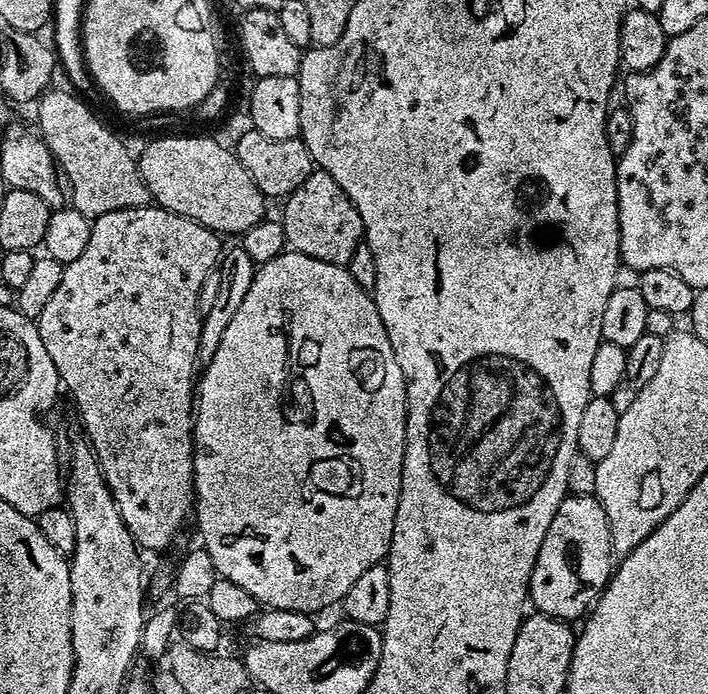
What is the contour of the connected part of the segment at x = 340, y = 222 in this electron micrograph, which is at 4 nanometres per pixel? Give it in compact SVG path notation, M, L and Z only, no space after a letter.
M323 170L313 171L308 177L308 183L301 184L287 200L288 205L282 217L287 247L327 264L347 265L352 259L352 253L361 247L365 239L364 223L332 175Z

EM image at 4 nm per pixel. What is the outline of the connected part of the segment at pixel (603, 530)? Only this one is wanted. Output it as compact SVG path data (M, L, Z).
M569 494L565 496L560 508L556 512L556 521L550 526L542 544L542 550L536 559L536 566L528 583L530 604L539 615L549 616L554 620L563 622L583 621L591 613L595 603L608 587L609 580L614 575L612 566L612 531L606 518L606 510L600 505L595 495L578 496Z

